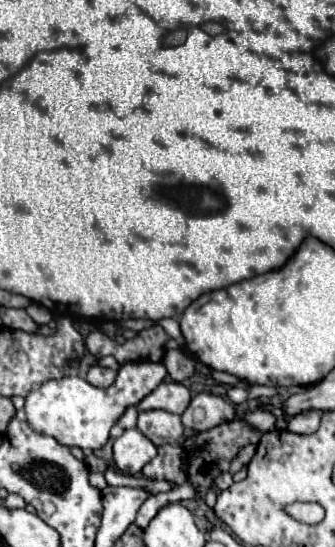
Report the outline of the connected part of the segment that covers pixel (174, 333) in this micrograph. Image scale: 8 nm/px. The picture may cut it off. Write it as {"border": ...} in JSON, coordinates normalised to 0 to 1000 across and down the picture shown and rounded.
{"border":[[[496,581],[475,585],[469,592],[487,598],[507,618],[531,618],[540,614],[537,596],[525,585],[513,581]]]}

